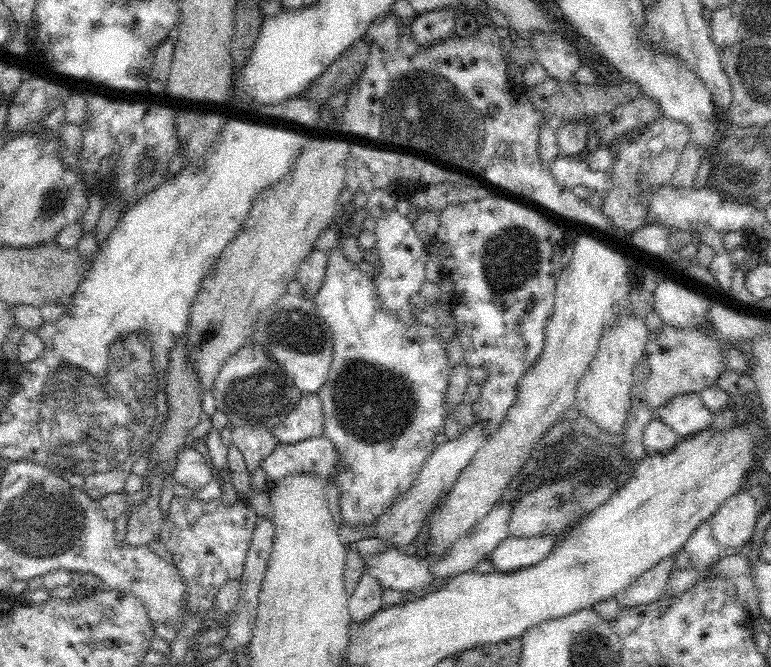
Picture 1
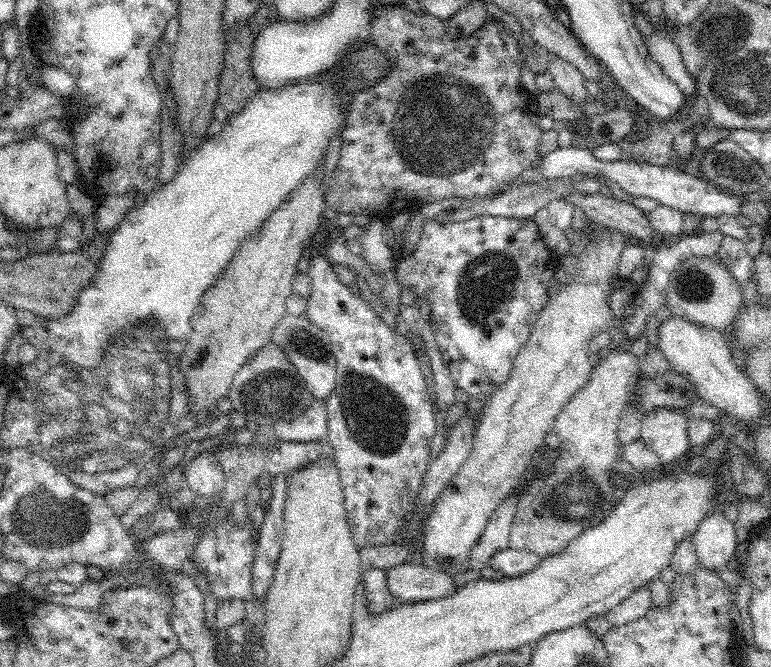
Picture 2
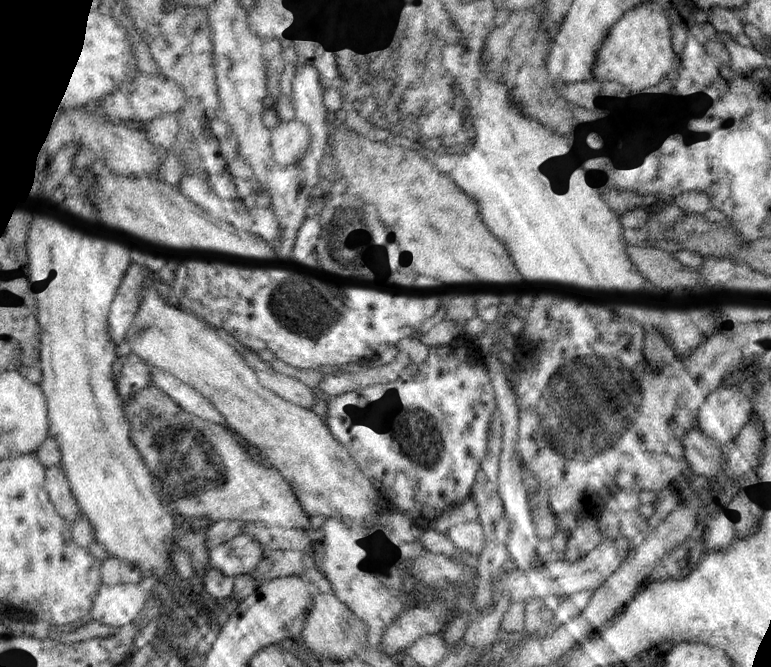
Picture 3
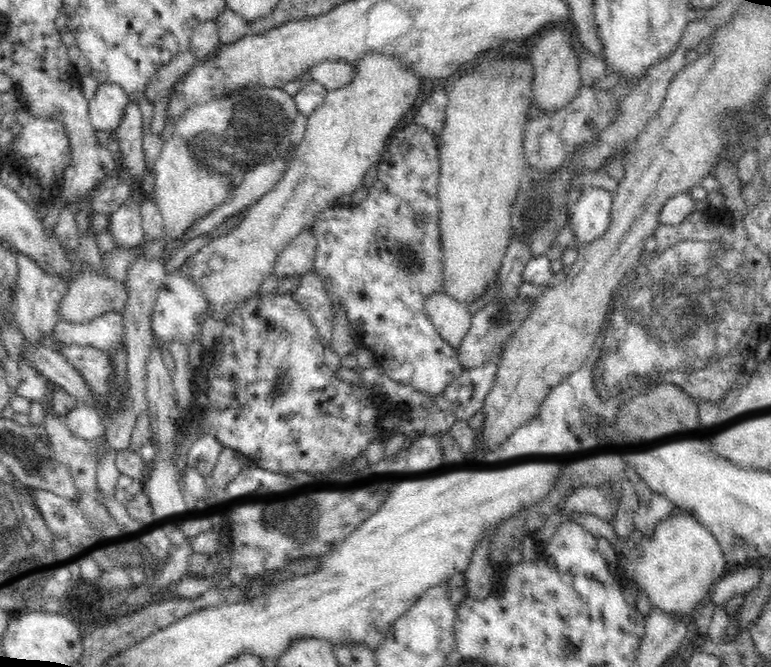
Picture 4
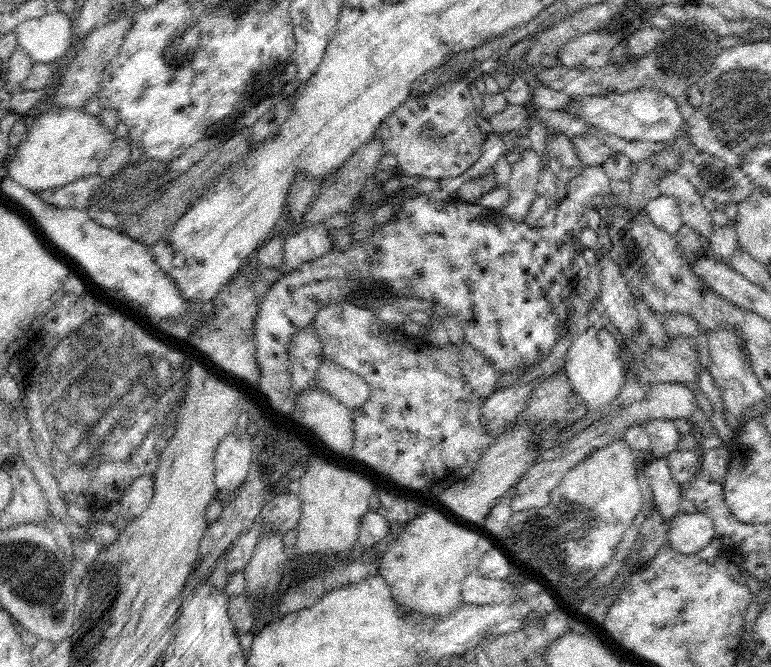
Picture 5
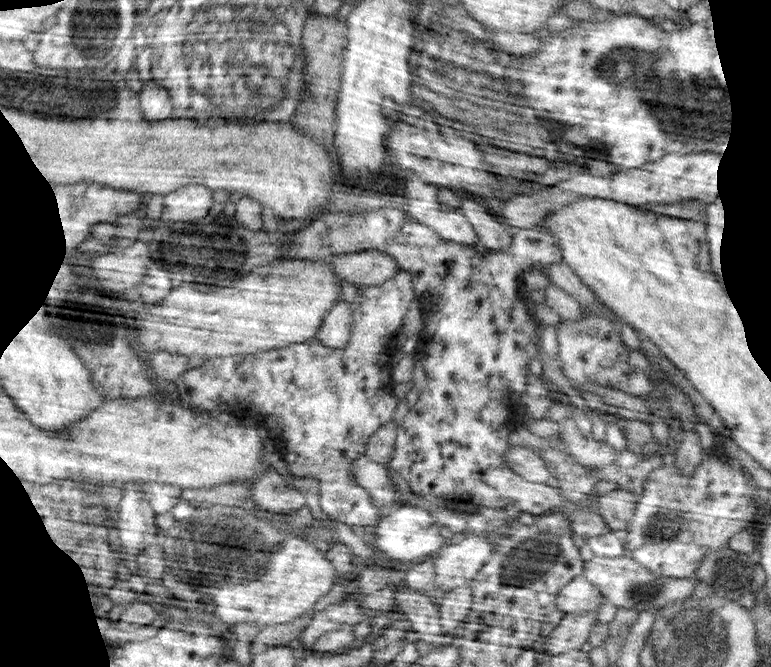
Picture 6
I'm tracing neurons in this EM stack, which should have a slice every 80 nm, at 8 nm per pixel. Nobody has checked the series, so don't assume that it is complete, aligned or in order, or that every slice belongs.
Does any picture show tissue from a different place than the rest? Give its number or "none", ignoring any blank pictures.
none

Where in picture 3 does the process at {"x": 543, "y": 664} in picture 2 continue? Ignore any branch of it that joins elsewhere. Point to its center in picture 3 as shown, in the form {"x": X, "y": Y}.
{"x": 3, "y": 413}

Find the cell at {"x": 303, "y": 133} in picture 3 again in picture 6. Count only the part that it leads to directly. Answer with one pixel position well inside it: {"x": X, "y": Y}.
{"x": 189, "y": 204}

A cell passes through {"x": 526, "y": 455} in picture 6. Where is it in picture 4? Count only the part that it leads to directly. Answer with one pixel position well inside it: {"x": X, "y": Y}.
{"x": 203, "y": 455}

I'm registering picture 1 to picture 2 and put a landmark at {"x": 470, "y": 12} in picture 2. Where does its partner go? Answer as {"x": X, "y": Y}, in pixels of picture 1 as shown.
{"x": 447, "y": 9}

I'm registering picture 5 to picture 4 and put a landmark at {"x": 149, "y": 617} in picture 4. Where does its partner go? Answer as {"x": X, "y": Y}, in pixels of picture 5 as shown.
{"x": 542, "y": 20}

